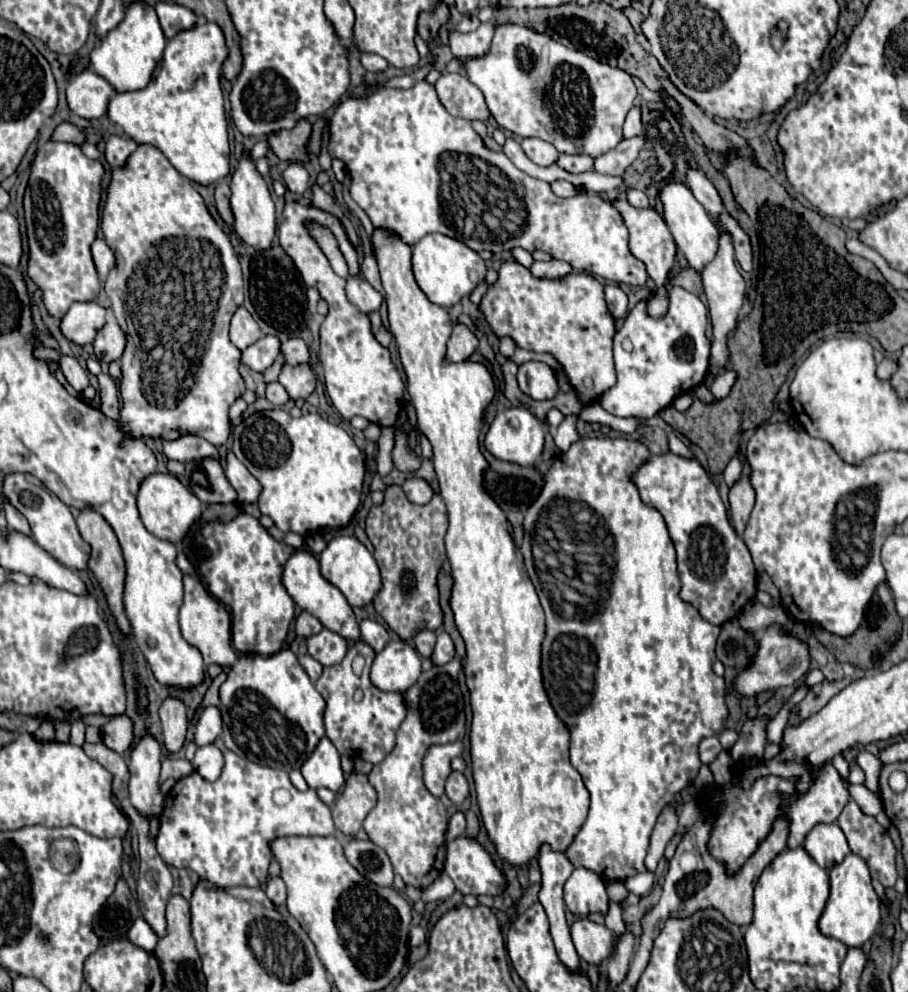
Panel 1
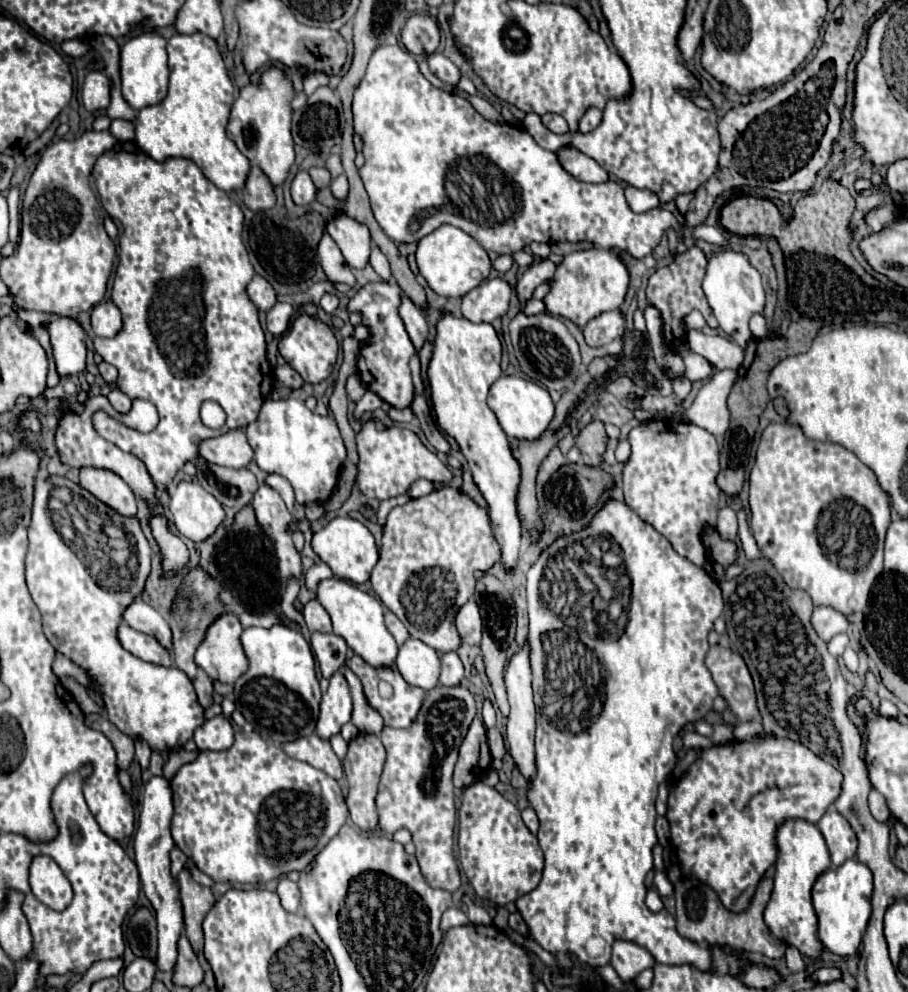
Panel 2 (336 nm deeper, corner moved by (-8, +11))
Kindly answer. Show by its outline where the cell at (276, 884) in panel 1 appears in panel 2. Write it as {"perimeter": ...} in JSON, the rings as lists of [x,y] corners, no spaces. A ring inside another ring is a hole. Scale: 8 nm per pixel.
{"perimeter":[[[280,878],[276,894],[280,896],[282,906],[288,912],[298,912],[298,908],[300,908],[300,888],[298,888],[296,882],[292,882],[288,878]]]}

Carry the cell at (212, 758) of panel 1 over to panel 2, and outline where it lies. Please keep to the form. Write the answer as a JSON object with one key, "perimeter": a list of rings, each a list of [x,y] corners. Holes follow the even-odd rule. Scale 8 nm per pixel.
{"perimeter":[[[214,716],[212,720],[206,720],[202,726],[194,732],[194,742],[198,750],[228,750],[234,742],[234,730],[230,720],[224,716]]]}

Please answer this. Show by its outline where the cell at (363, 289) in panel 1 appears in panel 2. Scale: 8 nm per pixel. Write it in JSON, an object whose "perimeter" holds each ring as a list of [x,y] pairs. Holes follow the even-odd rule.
{"perimeter":[[[334,216],[328,220],[326,232],[342,250],[350,268],[362,270],[370,258],[370,232],[366,226],[350,220],[348,216]]]}

